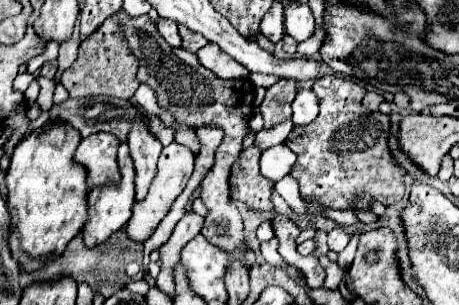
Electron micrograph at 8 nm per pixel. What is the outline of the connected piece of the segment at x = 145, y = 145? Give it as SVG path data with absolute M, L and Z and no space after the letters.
M136 122L132 126L132 132L128 136L128 146L130 146L130 156L136 166L136 200L144 200L152 180L156 178L156 162L162 152L162 144L144 128L144 122Z

